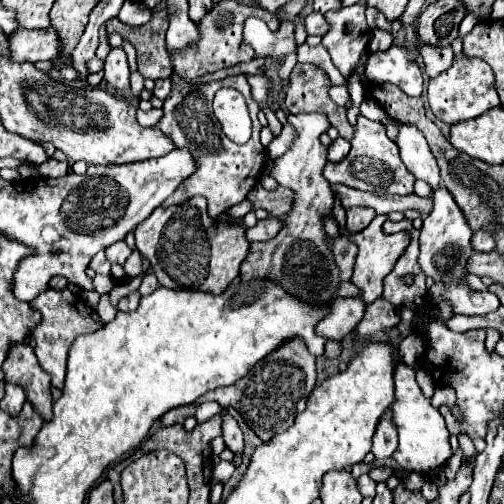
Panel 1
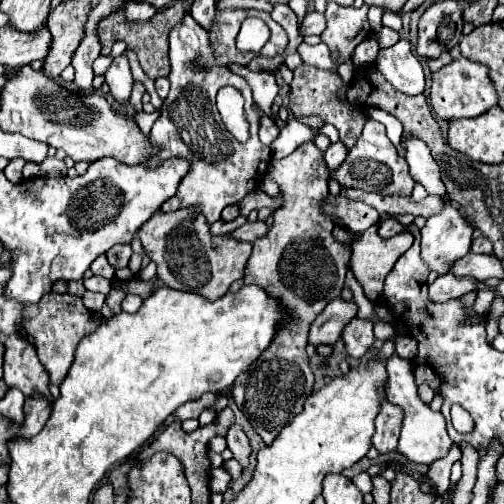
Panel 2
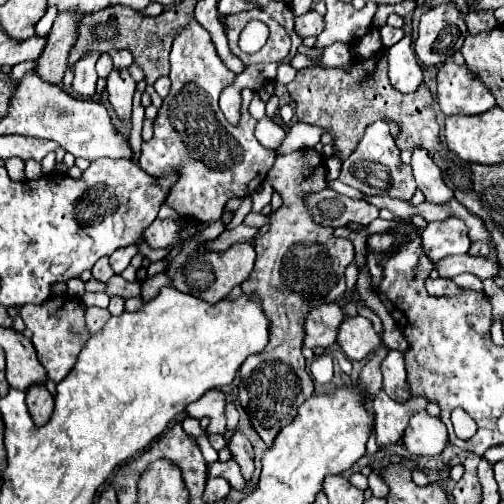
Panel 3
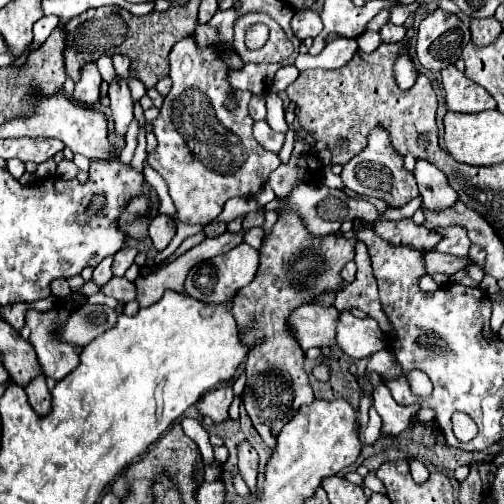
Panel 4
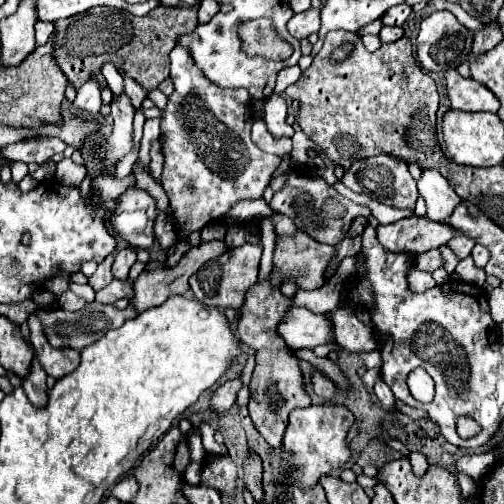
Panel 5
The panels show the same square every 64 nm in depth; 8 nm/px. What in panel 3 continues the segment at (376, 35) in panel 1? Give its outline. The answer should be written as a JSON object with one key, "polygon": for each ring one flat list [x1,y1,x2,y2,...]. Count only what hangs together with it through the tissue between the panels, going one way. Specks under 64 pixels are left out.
{"polygon":[[382,26,380,28,380,36,382,36,382,44,386,48,390,48,396,42,400,42,400,38,404,36,404,30,402,28,392,28,392,26]]}

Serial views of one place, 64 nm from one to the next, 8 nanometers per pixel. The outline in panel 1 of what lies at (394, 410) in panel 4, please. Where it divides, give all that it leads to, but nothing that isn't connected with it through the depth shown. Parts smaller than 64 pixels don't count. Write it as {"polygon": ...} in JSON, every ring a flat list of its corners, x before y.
{"polygon":[[392,410,384,412,384,418,380,418,372,442,374,442,372,452,378,460,394,454,394,450,396,450,396,424,392,424]]}

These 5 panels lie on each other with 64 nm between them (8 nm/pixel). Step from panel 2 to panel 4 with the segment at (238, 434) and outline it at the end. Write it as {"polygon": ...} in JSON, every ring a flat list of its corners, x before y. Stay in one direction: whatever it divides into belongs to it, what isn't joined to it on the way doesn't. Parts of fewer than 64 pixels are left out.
{"polygon":[[242,442,238,446,238,470,242,474,242,480,248,484,250,492,256,492,256,476,258,476,258,454,248,444]]}

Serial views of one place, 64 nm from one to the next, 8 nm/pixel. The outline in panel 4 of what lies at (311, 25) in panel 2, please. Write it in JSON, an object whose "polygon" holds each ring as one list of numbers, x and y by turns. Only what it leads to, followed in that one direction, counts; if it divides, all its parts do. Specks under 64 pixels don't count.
{"polygon":[[300,10,294,14,290,26,298,40,306,40,310,36,314,38,322,30,322,20,316,10]]}

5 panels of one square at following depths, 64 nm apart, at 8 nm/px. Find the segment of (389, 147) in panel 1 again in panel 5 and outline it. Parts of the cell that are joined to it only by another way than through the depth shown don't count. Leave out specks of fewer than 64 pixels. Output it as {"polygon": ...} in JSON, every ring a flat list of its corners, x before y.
{"polygon":[[372,156,372,158,356,160,350,166,350,170,346,170,342,182,344,182,344,186,348,186,354,192,366,194,366,196,370,196,382,204,388,204,392,208,398,208,398,210,414,210,414,206,416,206,416,198,418,198,416,180,410,176,408,164,404,160,398,160,392,156]]}

